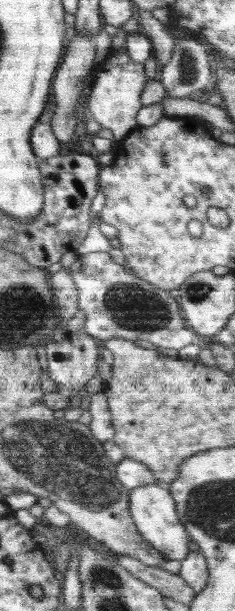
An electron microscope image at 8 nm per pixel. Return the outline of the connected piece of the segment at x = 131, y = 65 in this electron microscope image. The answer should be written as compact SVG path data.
M112 53L106 63L96 69L96 76L89 93L88 117L98 121L104 129L110 129L116 143L124 140L132 127L136 127L136 115L142 109L141 95L145 85L149 81L145 67L132 61L129 55L124 53Z

